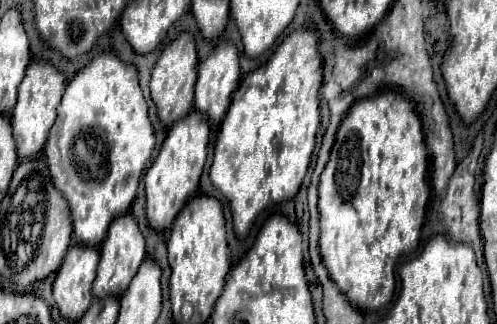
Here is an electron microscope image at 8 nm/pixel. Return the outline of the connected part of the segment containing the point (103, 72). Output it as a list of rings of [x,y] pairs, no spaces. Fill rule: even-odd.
[[[110,50],[100,52],[66,86],[58,106],[58,120],[44,146],[54,184],[70,204],[76,242],[98,246],[108,232],[108,224],[130,208],[154,142],[138,70],[124,64]]]

